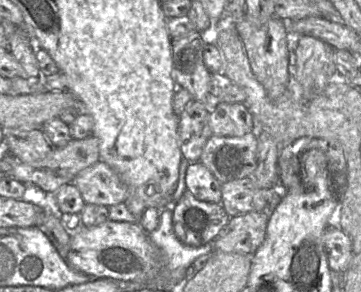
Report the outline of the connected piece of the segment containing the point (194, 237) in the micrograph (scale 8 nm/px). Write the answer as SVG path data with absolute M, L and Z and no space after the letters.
M188 190L185 191L176 204L172 204L172 218L177 238L183 244L191 247L212 244L230 219L221 204L198 200Z

